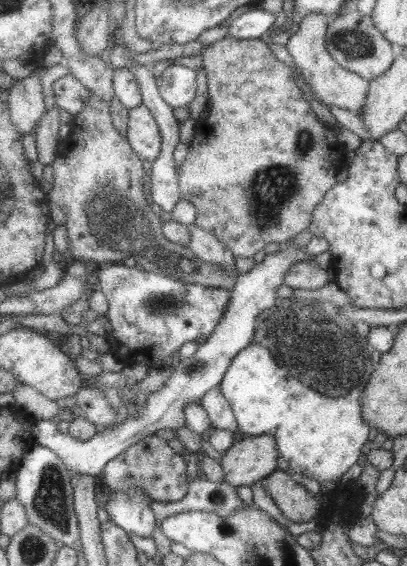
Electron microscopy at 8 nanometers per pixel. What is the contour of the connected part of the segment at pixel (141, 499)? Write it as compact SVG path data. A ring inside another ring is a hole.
M141 489L113 492L104 510L107 519L118 525L124 532L139 537L151 537L151 531L158 526L156 517L149 507L151 499Z

